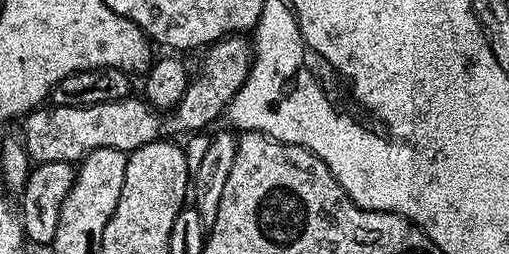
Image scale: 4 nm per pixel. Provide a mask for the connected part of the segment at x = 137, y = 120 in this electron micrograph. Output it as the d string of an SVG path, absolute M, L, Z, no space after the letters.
M230 36L212 43L204 51L205 59L201 67L189 79L189 86L183 92L176 106L162 117L154 107L141 96L130 96L123 100L107 100L107 104L87 104L86 106L70 106L71 129L70 147L71 162L77 164L86 155L99 148L115 148L132 152L152 147L160 134L196 135L204 131L204 126L220 119L225 109L231 104L235 92L243 88L253 63L253 44L248 37Z

